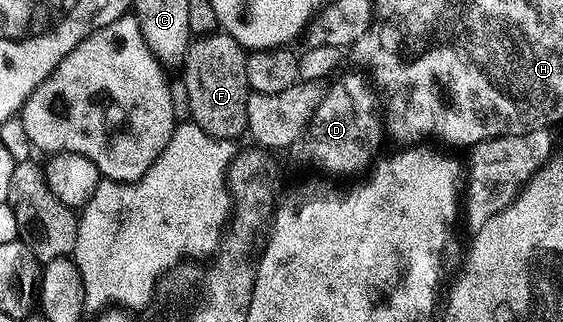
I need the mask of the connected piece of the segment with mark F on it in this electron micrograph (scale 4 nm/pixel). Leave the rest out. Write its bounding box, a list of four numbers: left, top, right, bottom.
[182,29,250,141]

